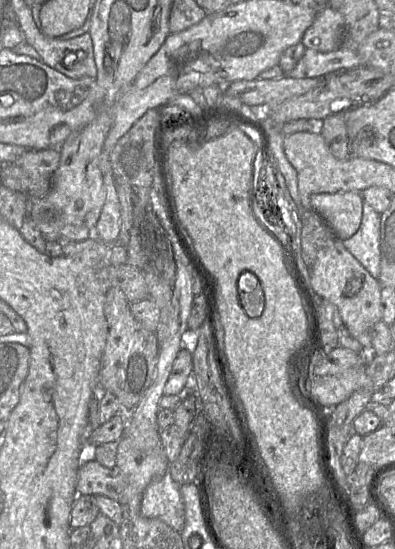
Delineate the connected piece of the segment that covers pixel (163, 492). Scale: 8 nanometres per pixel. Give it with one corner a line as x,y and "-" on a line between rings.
169,470
162,477
154,478
147,486
141,514
147,518
160,519
177,532
185,524
185,505
180,493
180,485
172,478

